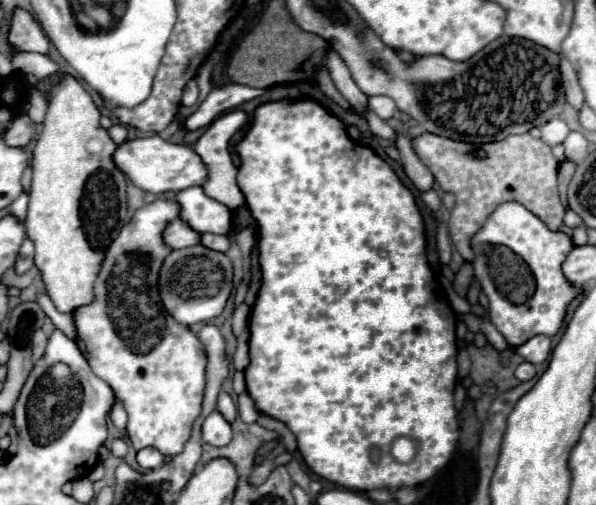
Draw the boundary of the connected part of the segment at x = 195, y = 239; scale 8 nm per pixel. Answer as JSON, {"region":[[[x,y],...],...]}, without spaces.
{"region":[[[175,219],[163,233],[165,243],[173,249],[183,249],[183,247],[191,247],[197,245],[201,241],[201,233],[197,233],[195,229],[191,229],[189,225],[185,225],[185,221]]]}

